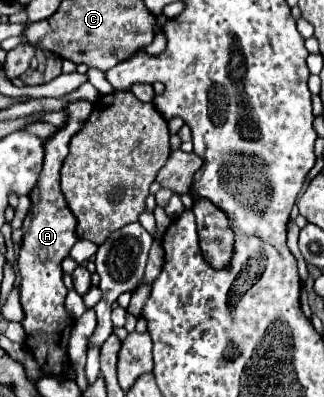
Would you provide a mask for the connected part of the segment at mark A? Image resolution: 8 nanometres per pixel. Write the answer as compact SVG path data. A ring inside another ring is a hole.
M72 102L66 106L68 120L66 126L60 128L54 136L50 136L44 142L44 168L40 172L40 180L36 188L30 192L32 208L24 218L22 230L24 240L20 246L18 256L18 270L22 276L20 282L20 304L24 310L24 320L20 322L26 332L26 348L30 350L32 358L40 366L40 378L42 376L64 376L70 368L70 362L66 358L66 346L70 338L70 330L74 320L68 316L64 308L66 300L66 286L62 282L62 266L60 262L70 254L72 246L76 244L76 218L70 214L70 208L66 206L66 200L62 198L60 190L60 168L68 154L68 142L70 138L82 128L86 118L90 116L92 104L90 102Z

